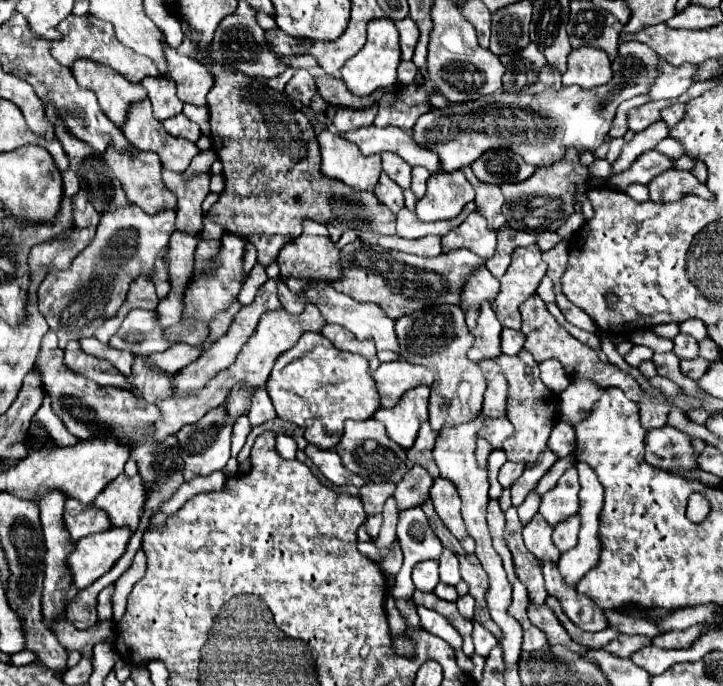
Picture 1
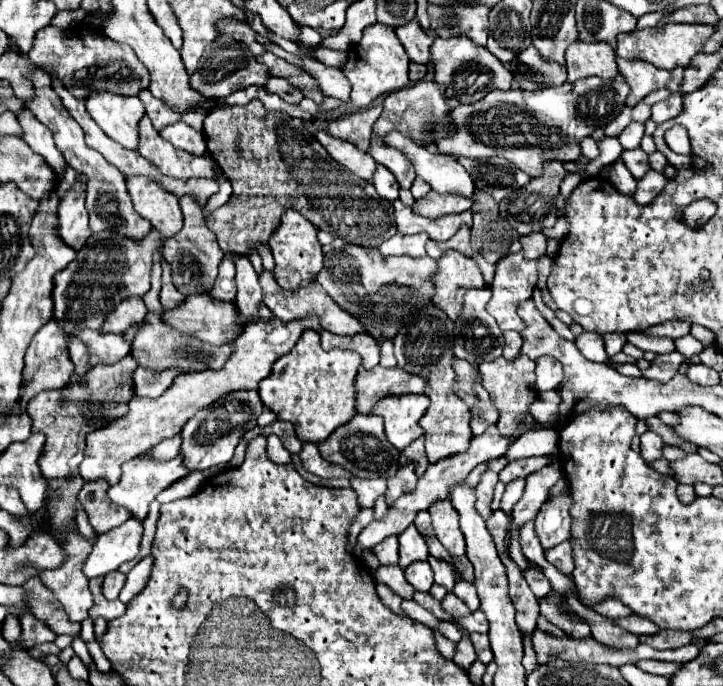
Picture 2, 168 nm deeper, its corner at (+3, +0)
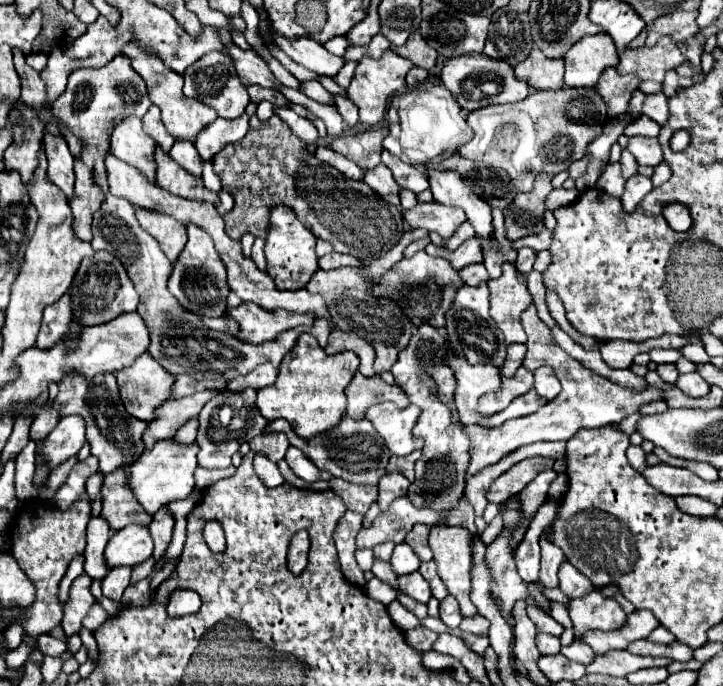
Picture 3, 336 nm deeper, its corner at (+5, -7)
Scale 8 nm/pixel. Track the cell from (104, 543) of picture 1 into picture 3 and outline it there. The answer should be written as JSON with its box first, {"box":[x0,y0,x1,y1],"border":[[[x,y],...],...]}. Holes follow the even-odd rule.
{"box":[104,524,154,570],"border":[[[132,524],[112,534],[104,550],[104,564],[108,570],[118,566],[134,566],[150,558],[152,548],[154,544],[148,534],[148,528]]]}

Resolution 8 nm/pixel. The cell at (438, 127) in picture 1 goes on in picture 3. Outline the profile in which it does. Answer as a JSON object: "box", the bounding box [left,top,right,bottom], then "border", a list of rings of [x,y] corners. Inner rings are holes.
{"box":[458,88,608,192],"border":[[[560,88],[532,92],[526,100],[498,104],[468,114],[474,138],[458,154],[468,160],[480,160],[508,172],[518,192],[530,192],[538,172],[550,176],[568,170],[574,160],[586,154],[588,144],[598,138],[608,122],[608,104],[594,88]]]}

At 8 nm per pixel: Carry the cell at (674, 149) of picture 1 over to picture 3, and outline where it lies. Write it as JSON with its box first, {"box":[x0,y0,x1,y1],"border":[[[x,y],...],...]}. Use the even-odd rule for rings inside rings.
{"box":[628,136,662,166],"border":[[[632,136],[628,150],[636,156],[638,164],[642,164],[642,166],[656,166],[662,162],[662,150],[660,150],[658,138]]]}

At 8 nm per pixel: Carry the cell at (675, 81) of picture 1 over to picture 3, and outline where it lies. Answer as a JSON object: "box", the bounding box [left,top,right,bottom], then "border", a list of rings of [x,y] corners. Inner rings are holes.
{"box":[596,68,640,116],"border":[[[606,68],[600,76],[596,90],[608,102],[608,116],[620,116],[628,110],[628,102],[634,90],[638,90],[640,80],[634,74],[618,74],[616,68]]]}

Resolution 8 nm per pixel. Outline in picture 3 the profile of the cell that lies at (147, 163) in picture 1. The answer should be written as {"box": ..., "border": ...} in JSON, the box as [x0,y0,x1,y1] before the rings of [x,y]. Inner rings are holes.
{"box":[136,208,186,262],"border":[[[136,208],[136,218],[140,226],[158,240],[162,252],[174,262],[186,244],[186,226],[168,214],[144,208]]]}

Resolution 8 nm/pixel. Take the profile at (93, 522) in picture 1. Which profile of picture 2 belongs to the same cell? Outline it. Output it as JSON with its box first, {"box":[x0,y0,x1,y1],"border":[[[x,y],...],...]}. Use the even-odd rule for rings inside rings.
{"box":[78,479,132,535],"border":[[[96,479],[96,481],[84,483],[82,491],[78,493],[78,501],[82,501],[82,505],[86,507],[90,523],[98,535],[122,525],[132,517],[132,513],[126,507],[110,503],[106,495],[108,487],[110,485],[106,483],[106,479]]]}

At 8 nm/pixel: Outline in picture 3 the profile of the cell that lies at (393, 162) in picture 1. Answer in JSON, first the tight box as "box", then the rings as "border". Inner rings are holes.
{"box":[382,150,428,192],"border":[[[382,150],[382,162],[392,170],[396,182],[400,184],[400,188],[408,188],[412,192],[424,192],[428,188],[428,180],[426,180],[426,172],[422,168],[416,168],[412,164],[402,162],[400,158],[392,156],[388,150]]]}

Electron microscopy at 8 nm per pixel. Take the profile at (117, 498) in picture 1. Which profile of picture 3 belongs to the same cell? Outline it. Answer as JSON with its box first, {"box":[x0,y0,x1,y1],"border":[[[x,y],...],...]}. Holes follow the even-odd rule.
{"box":[128,440,198,514],"border":[[[160,440],[150,452],[144,452],[138,462],[130,466],[128,488],[148,514],[156,514],[156,510],[160,510],[166,502],[186,498],[194,490],[194,470],[198,466],[196,454],[196,444],[180,446],[174,440]]]}

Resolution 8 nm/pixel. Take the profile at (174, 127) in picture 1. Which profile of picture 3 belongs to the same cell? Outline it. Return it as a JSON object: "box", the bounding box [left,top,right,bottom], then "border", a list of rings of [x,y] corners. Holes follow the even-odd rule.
{"box":[170,140,202,176],"border":[[[176,140],[172,150],[170,150],[170,156],[184,168],[188,170],[190,174],[194,176],[200,176],[202,174],[202,158],[198,156],[196,148],[192,142],[184,142],[184,140]]]}

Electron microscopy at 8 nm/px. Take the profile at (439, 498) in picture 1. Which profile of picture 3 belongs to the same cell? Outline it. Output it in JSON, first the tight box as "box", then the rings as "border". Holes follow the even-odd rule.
{"box":[430,526,476,616],"border":[[[432,526],[430,548],[434,552],[434,562],[438,564],[438,574],[444,580],[448,592],[458,600],[462,616],[474,616],[476,606],[470,602],[470,532],[460,526]]]}

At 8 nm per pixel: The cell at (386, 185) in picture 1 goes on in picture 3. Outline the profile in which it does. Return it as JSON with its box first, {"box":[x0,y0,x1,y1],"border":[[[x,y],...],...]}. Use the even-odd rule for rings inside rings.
{"box":[364,164,400,206],"border":[[[378,164],[376,168],[368,170],[364,174],[364,182],[378,194],[382,196],[388,204],[392,206],[400,206],[400,200],[398,200],[398,194],[400,194],[400,186],[396,184],[392,172],[388,166],[384,164]]]}

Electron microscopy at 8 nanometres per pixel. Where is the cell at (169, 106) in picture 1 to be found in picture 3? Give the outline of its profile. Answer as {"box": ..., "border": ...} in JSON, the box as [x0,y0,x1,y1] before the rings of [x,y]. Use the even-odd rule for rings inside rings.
{"box":[142,106,174,152],"border":[[[150,106],[150,110],[142,118],[142,124],[144,124],[144,130],[162,146],[162,150],[164,152],[170,152],[170,148],[174,144],[174,138],[164,130],[164,124],[160,120],[158,106]]]}

